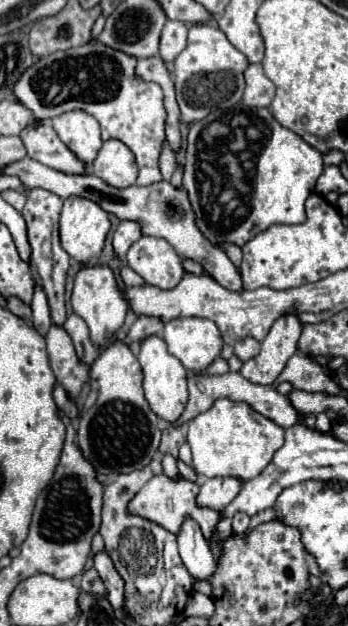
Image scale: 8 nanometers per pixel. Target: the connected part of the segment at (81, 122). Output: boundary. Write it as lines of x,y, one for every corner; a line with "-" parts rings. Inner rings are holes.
67,112
51,120
61,142
85,164
89,170
97,152
101,150
101,130
93,116
87,112

